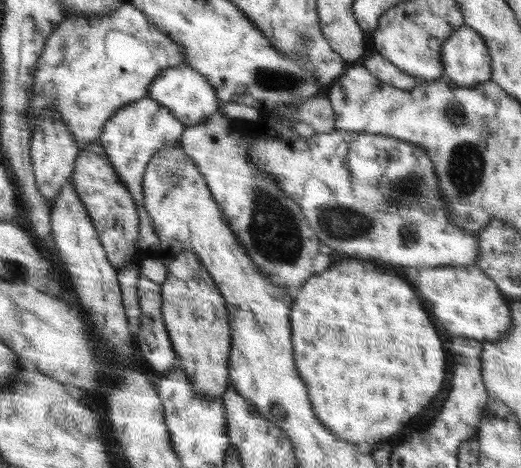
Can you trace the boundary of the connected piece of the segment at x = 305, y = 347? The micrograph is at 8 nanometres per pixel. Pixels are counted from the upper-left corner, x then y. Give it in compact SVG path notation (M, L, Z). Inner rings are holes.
M348 258L347 260L341 261L341 263L337 263L337 265L331 265L324 272L320 274L313 274L297 291L294 295L294 300L292 301L291 306L291 331L292 331L292 344L293 344L293 359L295 362L296 370L298 371L299 377L305 382L308 398L311 402L311 409L313 413L315 413L315 417L324 425L331 433L334 433L339 439L344 439L345 441L352 441L353 443L357 443L359 445L363 445L366 448L372 448L372 446L381 440L387 440L391 438L393 435L396 435L408 422L411 417L415 417L415 415L411 415L411 413L419 413L419 411L423 411L425 409L425 405L437 395L437 391L441 389L441 385L443 385L443 379L445 379L445 349L443 349L443 343L447 341L441 331L437 331L435 329L435 323L429 319L429 315L427 315L427 311L425 311L425 307L421 305L422 299L418 295L418 292L414 288L414 286L410 282L409 279L403 279L403 277L399 277L397 273L391 271L381 271L381 269L377 269L376 262L371 260L361 260L359 258Z

